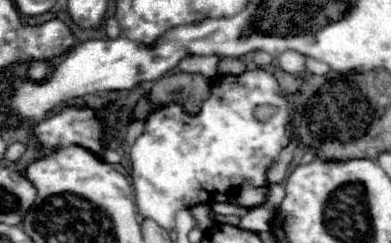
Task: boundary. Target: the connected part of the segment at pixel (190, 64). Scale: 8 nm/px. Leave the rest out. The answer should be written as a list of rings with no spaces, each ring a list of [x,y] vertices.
[[[210,55],[210,57],[186,57],[186,59],[180,61],[180,71],[202,73],[206,77],[212,77],[212,75],[216,75],[218,61],[220,61],[218,55]]]

